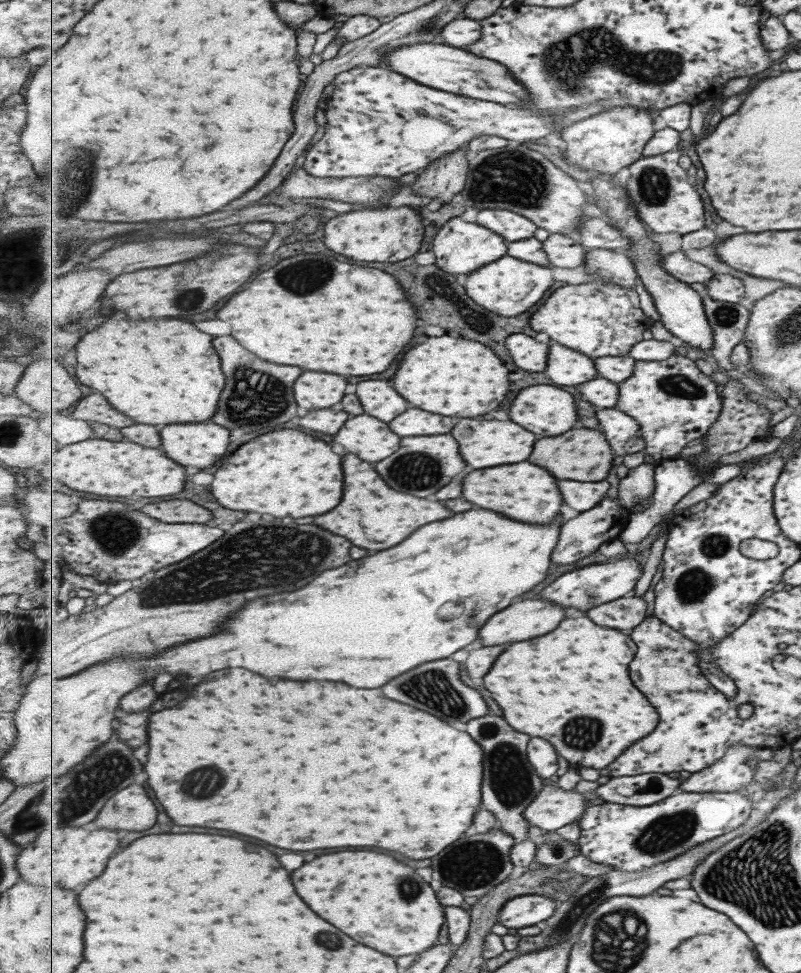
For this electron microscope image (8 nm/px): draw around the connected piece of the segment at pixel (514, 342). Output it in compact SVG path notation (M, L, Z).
M513 334L507 340L507 348L515 362L527 370L545 370L549 364L549 346L537 342L533 336L527 334Z

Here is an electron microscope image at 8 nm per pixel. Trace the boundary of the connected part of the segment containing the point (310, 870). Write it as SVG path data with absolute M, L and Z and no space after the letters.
M379 852L327 854L299 868L293 874L293 882L301 898L305 898L305 902L309 902L309 906L313 906L313 910L317 910L321 918L333 922L333 926L345 930L345 934L349 934L357 942L365 946L373 946L375 950L381 950L383 954L389 956L409 956L431 949L439 942L442 928L446 923L443 905L436 891L433 892L434 888L415 872L415 868L387 854L379 854Z

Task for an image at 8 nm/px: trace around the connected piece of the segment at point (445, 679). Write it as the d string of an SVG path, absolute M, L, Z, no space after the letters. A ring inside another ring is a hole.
M451 658L417 666L409 674L403 674L401 678L395 678L393 682L389 682L389 686L385 686L383 690L385 690L387 698L393 698L397 702L405 702L415 708L437 714L439 718L445 718L445 722L451 722L451 724L455 724L455 722L467 724L469 720L483 718L489 714L489 706L487 706L485 698L481 696L481 692L467 686L461 680L461 663L457 663Z

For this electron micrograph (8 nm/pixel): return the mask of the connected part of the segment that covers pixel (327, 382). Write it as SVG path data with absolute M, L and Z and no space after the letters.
M305 372L295 386L297 402L309 410L331 408L343 400L347 392L347 378L325 372Z

